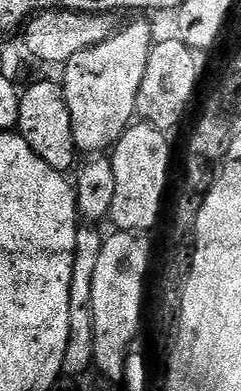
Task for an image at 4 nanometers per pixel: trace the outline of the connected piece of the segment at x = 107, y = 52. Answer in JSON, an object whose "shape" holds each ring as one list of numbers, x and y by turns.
{"shape":[[129,23,126,27,124,24,112,37,103,41,103,45,83,49,83,53,75,53,75,57,63,65,63,86,67,109,71,109,71,129,75,132,78,152,108,152,134,122,139,84,143,81,147,57,154,42,151,24]]}

